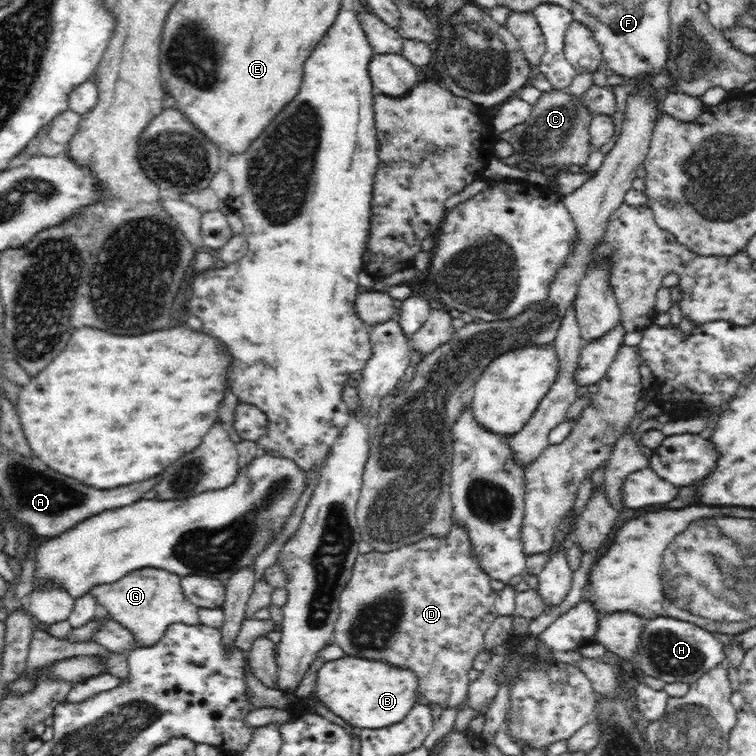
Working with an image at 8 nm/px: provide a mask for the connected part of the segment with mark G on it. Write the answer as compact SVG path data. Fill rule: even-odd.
M140 568L118 582L94 586L90 594L96 600L96 604L107 610L112 620L120 623L134 635L136 648L156 644L171 624L194 626L201 623L198 607L183 593L181 576L162 568Z

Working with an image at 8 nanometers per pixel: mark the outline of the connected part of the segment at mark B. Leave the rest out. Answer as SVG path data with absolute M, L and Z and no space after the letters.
M344 655L342 658L332 661L325 661L318 670L316 680L316 696L318 700L329 708L336 716L350 722L356 728L378 729L397 724L404 721L404 718L411 712L412 708L419 702L418 692L419 680L416 673L408 668L388 668L388 664L376 664L372 660L362 658L350 658Z

